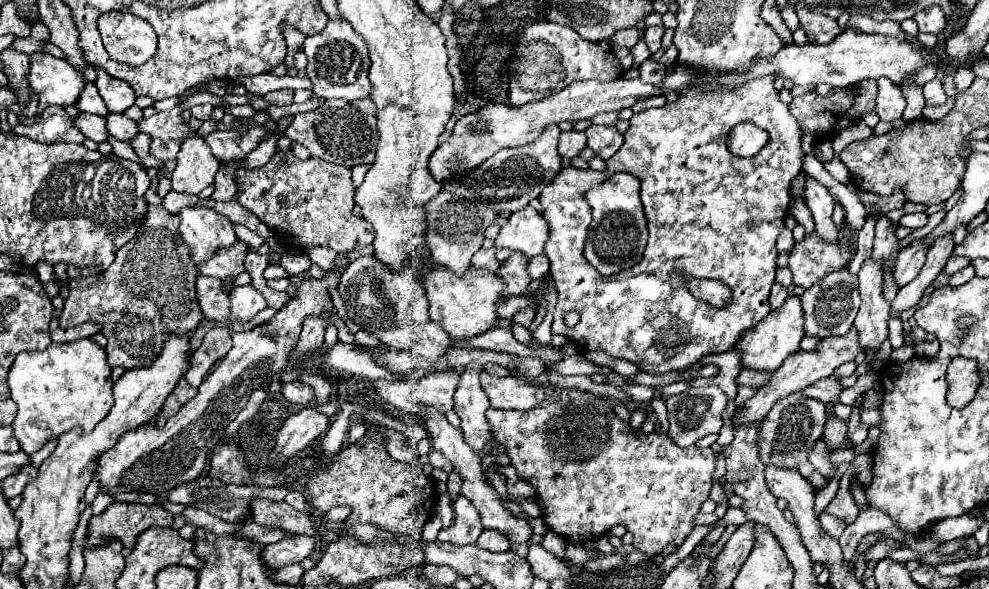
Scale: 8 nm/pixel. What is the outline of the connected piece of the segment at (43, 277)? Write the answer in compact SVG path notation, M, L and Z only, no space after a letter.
M44 261L38 262L37 265L35 266L35 270L38 274L38 279L42 283L52 281L55 276L53 266Z

